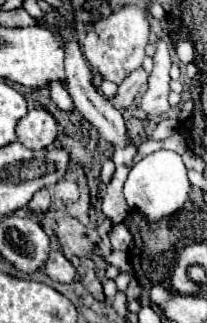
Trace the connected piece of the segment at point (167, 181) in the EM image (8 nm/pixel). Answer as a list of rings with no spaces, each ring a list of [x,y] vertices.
[[[155,151],[145,159],[141,159],[129,171],[129,177],[123,187],[123,195],[127,199],[129,209],[133,209],[135,205],[135,211],[139,211],[145,219],[161,221],[163,217],[183,207],[183,203],[189,197],[189,189],[191,189],[191,183],[187,179],[187,169],[183,165],[181,155],[177,155],[175,151]]]

